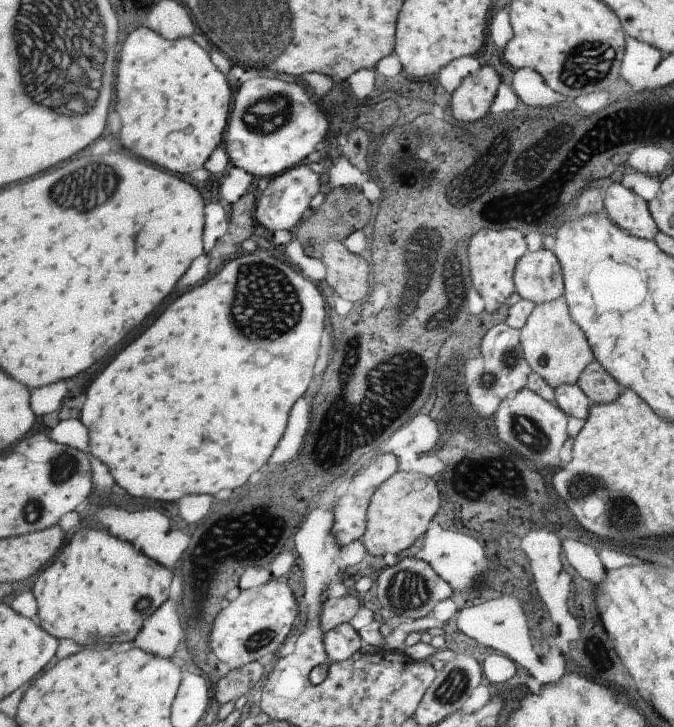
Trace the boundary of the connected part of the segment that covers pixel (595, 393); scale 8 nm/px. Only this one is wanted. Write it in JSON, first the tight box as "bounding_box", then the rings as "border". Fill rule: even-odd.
{"bounding_box":[578,360,625,405],"border":[[[597,360],[593,361],[584,370],[584,373],[580,376],[578,385],[597,405],[606,405],[615,402],[624,393],[625,389]]]}

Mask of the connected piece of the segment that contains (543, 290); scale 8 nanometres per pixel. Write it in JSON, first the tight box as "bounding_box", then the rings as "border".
{"bounding_box":[516,250,566,304],"border":[[[551,250],[528,252],[516,266],[516,292],[536,304],[556,301],[566,293],[564,269]]]}

